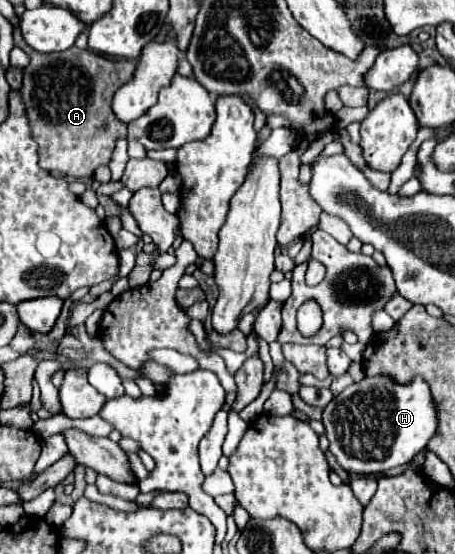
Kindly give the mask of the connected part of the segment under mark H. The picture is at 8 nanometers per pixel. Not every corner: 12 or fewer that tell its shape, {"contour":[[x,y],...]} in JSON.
{"contour":[[381,374],[323,410],[347,472],[407,464],[437,430],[423,378]]}

